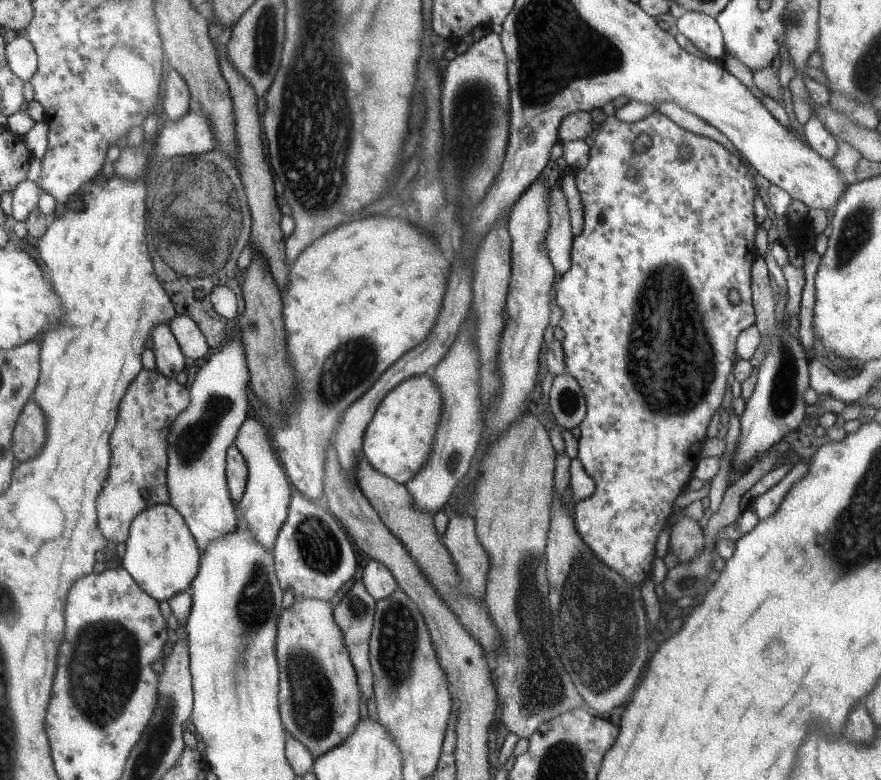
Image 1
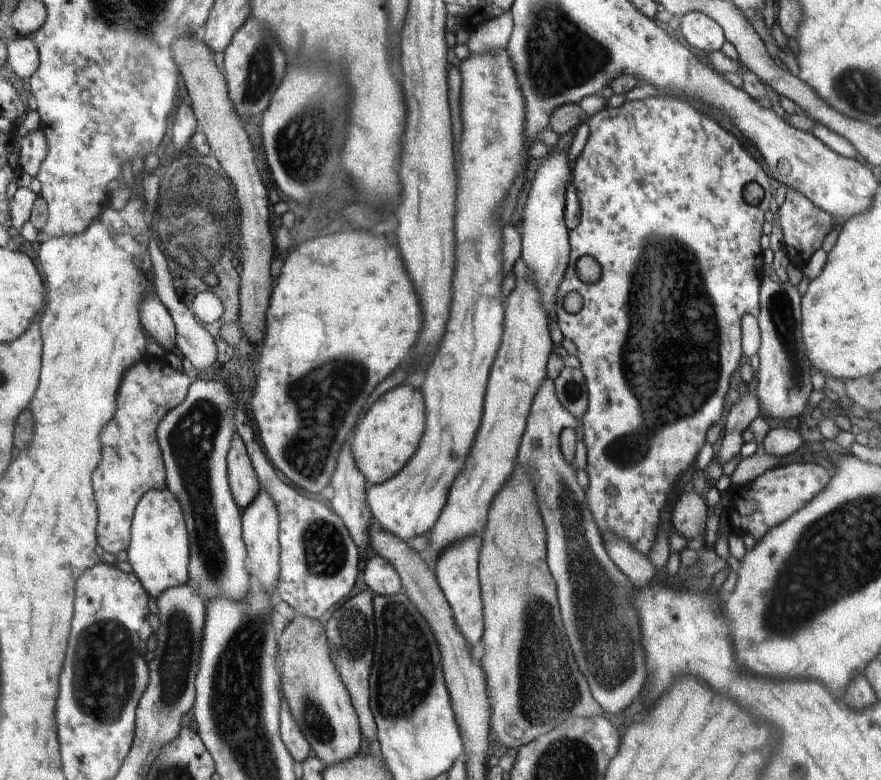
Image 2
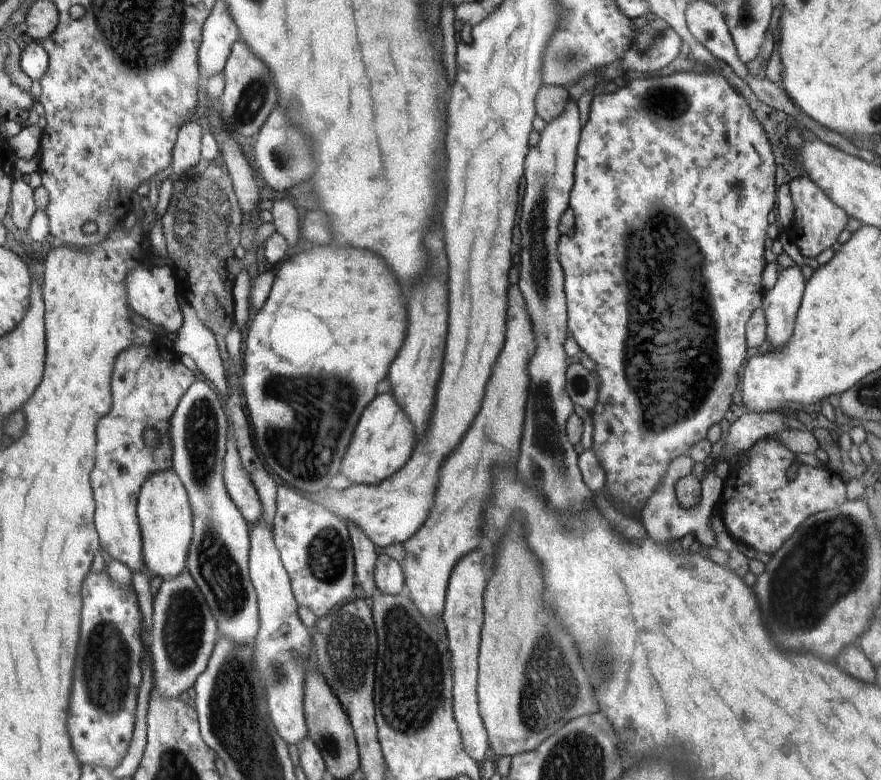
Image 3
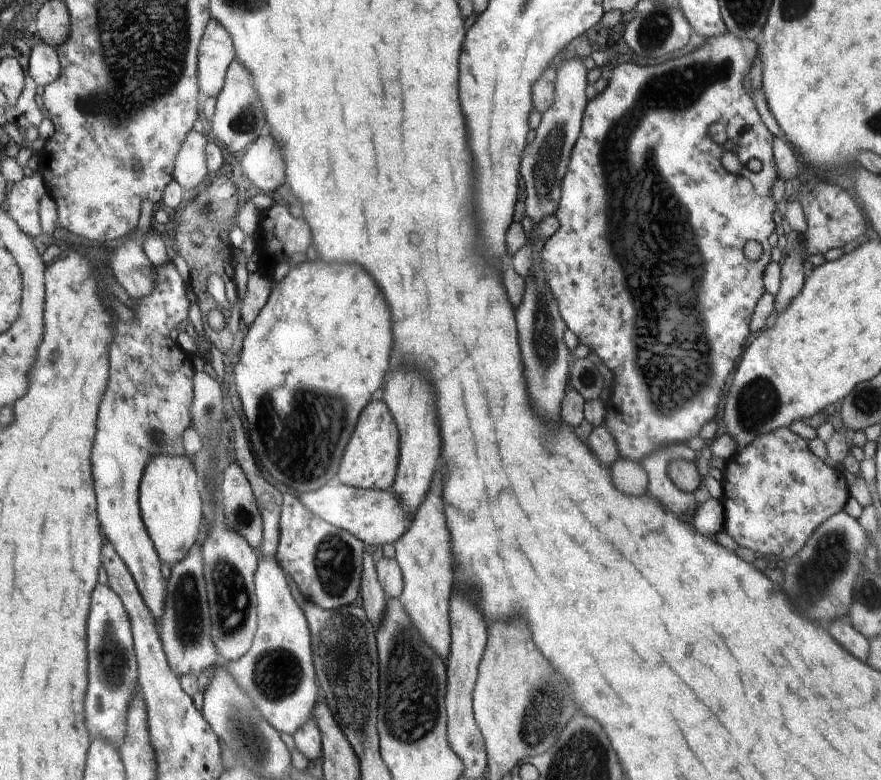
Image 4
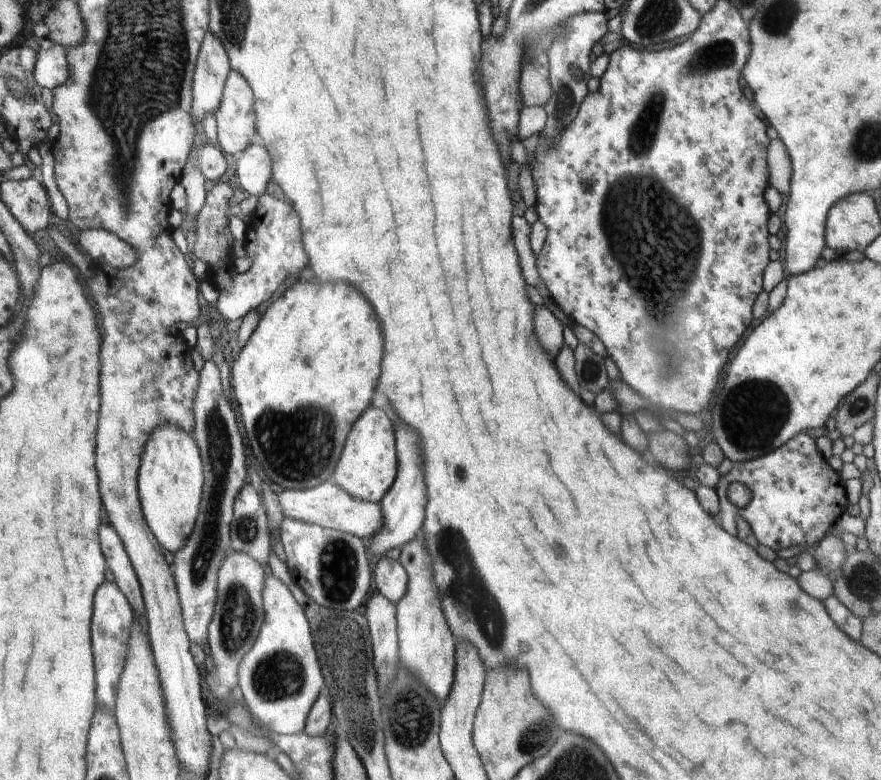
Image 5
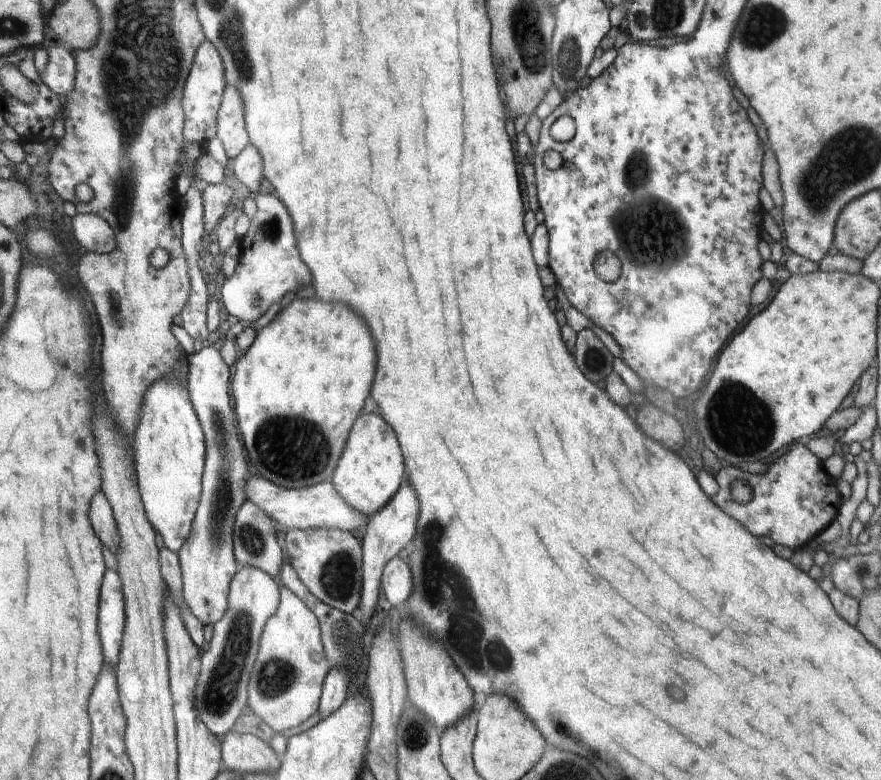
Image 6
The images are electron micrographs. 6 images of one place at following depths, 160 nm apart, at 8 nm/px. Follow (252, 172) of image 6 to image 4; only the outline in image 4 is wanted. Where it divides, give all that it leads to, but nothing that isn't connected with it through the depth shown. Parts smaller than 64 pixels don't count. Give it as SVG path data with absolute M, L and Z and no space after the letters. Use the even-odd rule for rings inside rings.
M272 134L258 137L239 157L243 174L248 180L260 190L261 193L276 194L278 186L288 182L286 172L286 162L282 158L282 146L278 146Z

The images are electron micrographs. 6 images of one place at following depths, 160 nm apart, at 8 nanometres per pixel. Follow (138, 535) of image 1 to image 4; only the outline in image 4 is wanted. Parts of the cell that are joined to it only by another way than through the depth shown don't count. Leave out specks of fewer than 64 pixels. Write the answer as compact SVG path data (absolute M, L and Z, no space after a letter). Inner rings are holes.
M187 455L156 456L146 469L141 486L143 517L163 563L172 567L185 561L201 540L201 531L206 524L201 481L194 461Z

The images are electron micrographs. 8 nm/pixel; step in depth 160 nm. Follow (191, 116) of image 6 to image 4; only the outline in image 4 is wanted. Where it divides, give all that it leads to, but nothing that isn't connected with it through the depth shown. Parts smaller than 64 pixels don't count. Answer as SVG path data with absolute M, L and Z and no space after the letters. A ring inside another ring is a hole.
M216 19L210 21L201 44L199 65L203 99L209 96L218 98L225 89L229 68L237 56L237 46L227 26Z

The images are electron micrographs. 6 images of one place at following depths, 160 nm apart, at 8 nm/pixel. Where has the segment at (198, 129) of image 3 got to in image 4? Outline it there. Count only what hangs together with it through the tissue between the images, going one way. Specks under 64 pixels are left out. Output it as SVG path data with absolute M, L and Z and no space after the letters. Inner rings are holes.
M193 130L178 155L175 179L180 181L189 197L201 193L200 184L210 175L208 143L208 138L202 132Z

